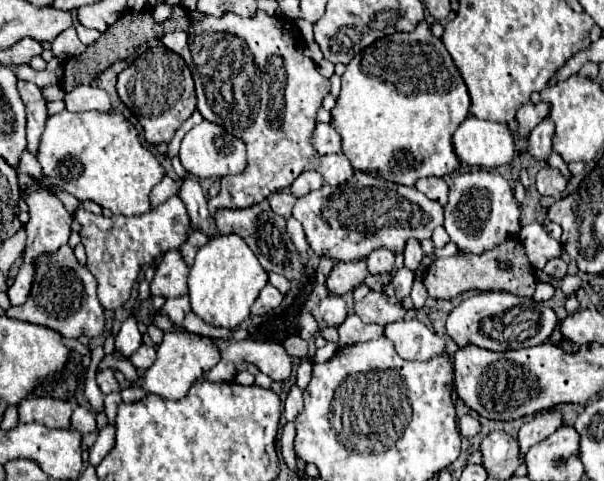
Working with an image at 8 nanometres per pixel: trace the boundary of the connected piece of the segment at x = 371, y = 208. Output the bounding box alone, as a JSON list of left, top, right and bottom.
[292,174,444,262]

